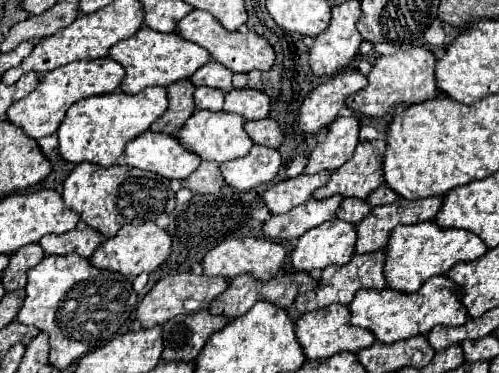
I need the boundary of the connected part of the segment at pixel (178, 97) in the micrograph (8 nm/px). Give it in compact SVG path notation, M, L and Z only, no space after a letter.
M188 79L168 85L168 109L158 121L150 125L150 129L166 135L174 135L176 131L180 131L184 121L194 113L194 89L196 87Z

